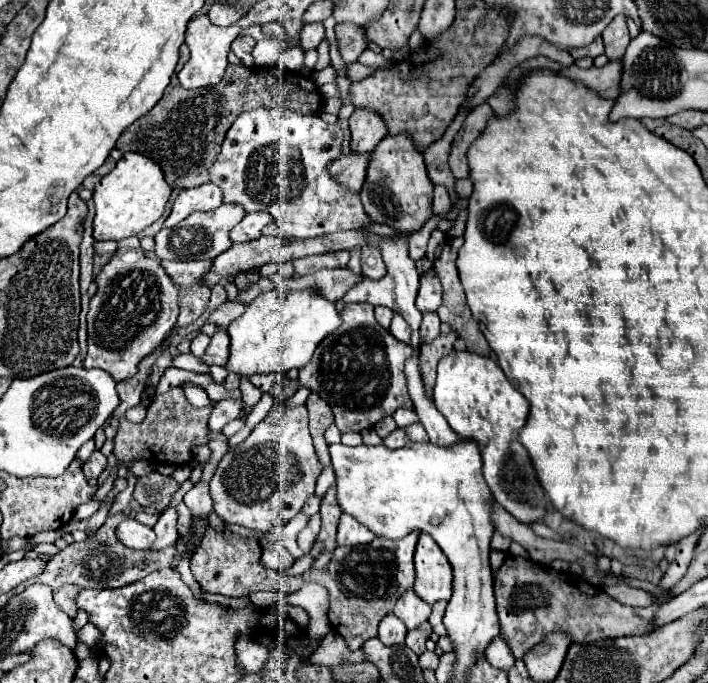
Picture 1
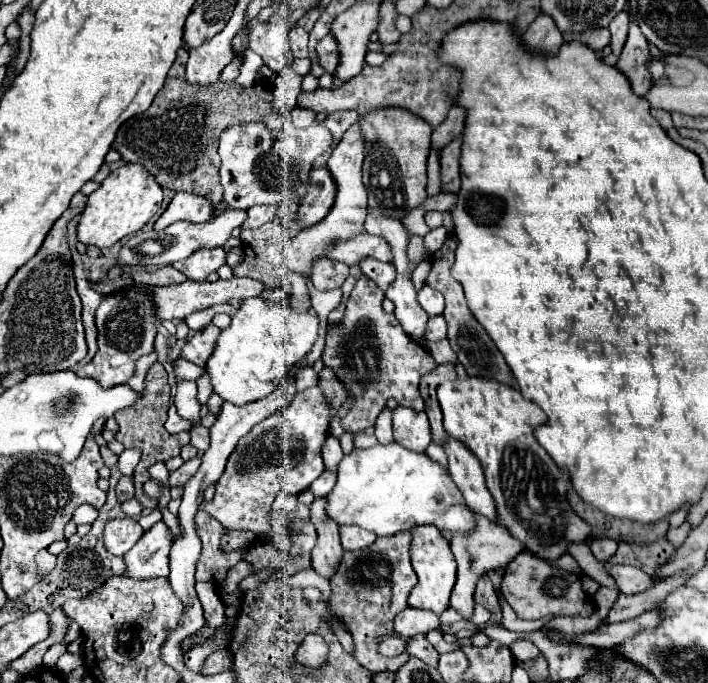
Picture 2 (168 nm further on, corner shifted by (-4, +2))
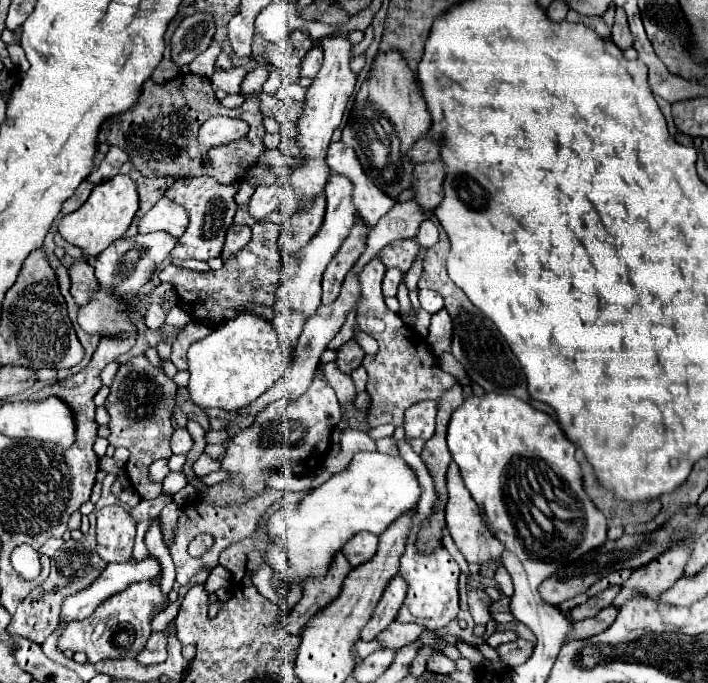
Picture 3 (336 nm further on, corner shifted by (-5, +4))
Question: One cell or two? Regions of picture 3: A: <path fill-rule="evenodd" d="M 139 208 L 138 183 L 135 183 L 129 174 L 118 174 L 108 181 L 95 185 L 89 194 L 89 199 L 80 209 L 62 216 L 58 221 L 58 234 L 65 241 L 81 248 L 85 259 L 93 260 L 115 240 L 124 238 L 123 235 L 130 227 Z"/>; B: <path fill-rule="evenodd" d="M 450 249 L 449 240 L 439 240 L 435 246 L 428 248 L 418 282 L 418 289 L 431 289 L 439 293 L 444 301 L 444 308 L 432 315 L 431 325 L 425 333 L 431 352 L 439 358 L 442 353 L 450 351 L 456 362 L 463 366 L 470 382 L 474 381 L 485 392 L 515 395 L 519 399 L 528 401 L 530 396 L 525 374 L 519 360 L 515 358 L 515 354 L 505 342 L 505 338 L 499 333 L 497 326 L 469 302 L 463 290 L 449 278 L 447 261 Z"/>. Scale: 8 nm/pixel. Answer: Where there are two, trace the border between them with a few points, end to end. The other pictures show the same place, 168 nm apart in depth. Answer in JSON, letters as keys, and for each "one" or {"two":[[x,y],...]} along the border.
{"A":"one","B":{"two":[[444,307],[451,322],[450,350]]}}

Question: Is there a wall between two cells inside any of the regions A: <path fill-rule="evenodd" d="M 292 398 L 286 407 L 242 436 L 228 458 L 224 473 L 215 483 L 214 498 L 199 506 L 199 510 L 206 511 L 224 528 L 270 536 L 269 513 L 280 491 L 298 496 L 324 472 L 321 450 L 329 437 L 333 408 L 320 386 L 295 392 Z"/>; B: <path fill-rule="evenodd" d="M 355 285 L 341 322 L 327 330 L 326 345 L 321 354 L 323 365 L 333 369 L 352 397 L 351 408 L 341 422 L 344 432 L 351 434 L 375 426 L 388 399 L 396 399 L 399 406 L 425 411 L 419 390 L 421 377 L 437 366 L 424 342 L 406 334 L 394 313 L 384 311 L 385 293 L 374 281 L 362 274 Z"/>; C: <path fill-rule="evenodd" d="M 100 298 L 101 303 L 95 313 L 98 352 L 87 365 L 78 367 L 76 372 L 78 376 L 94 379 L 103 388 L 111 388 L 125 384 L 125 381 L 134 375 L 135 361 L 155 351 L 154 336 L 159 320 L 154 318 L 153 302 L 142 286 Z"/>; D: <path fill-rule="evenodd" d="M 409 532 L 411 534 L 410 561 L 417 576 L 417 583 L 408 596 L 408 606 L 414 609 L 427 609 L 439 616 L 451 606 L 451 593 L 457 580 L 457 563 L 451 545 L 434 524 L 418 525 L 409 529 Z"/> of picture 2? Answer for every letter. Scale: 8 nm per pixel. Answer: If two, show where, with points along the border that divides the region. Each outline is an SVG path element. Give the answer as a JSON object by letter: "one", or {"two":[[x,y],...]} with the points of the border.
{"A":"one","B":"one","C":"one","D":"one"}

